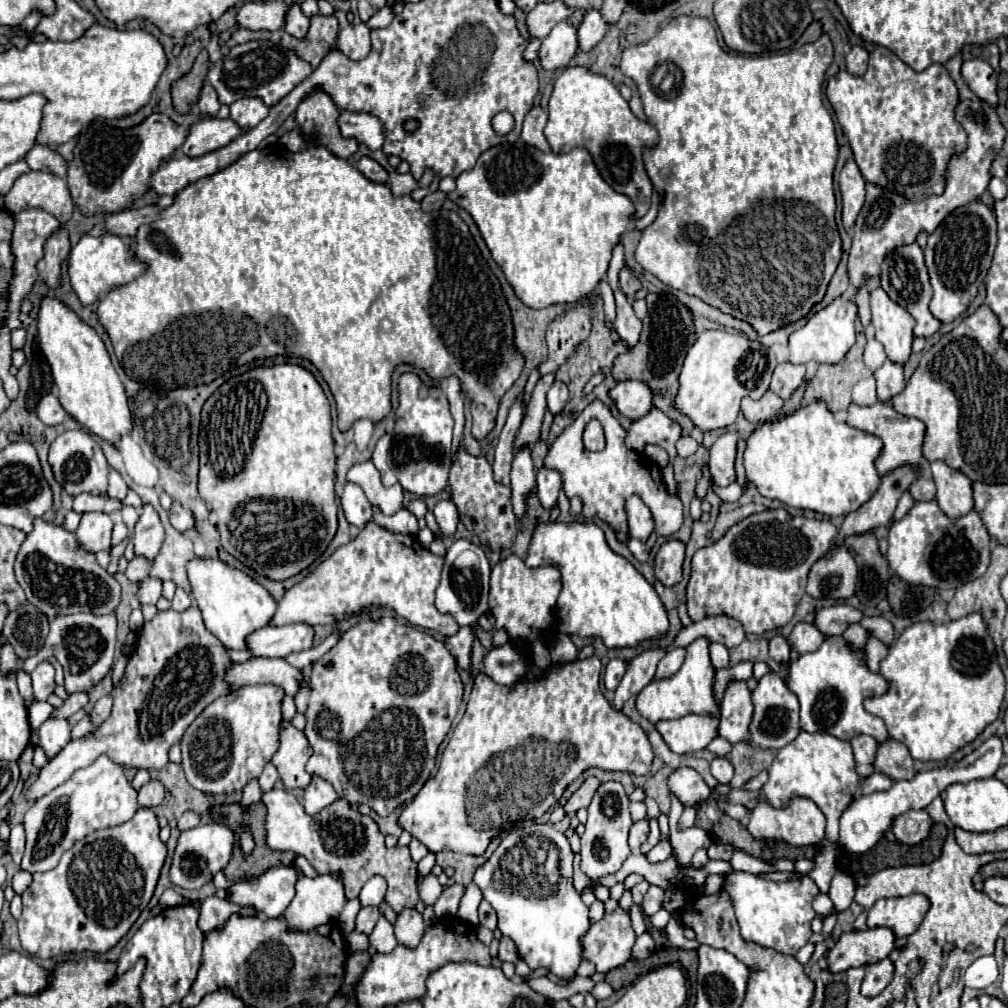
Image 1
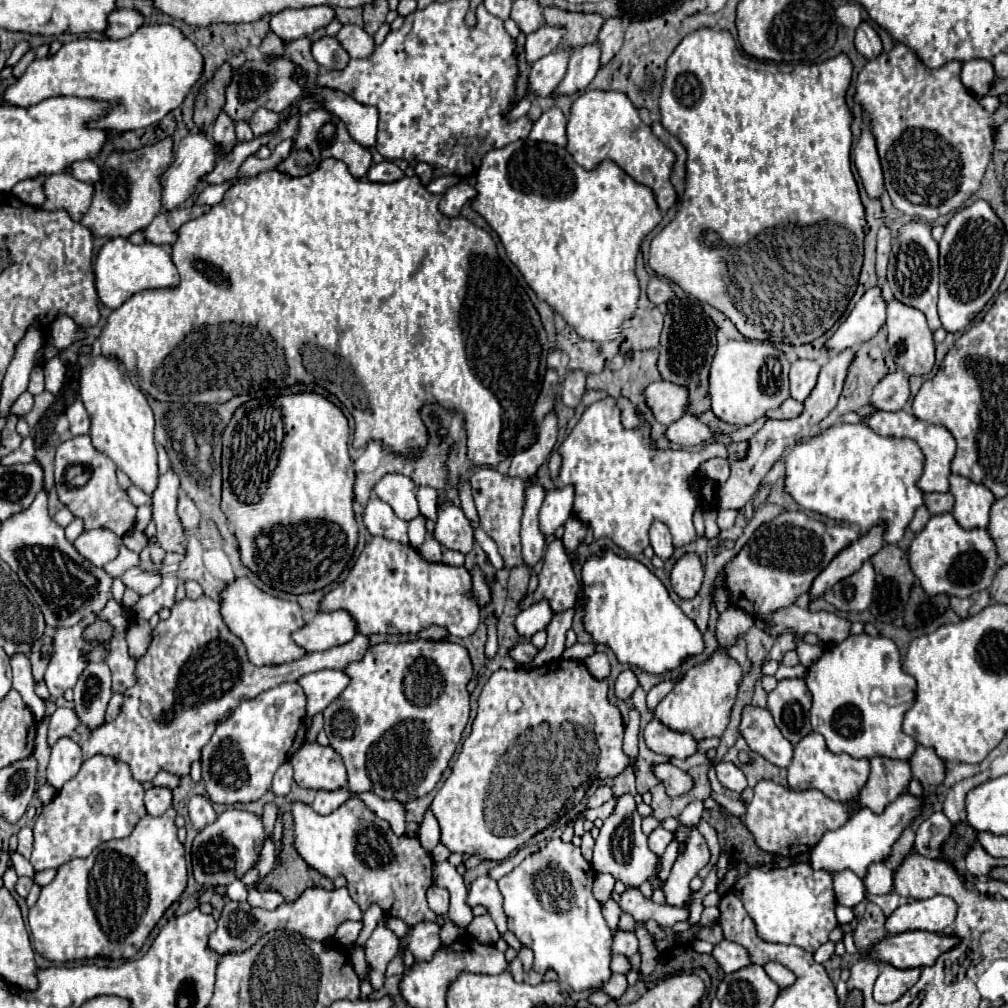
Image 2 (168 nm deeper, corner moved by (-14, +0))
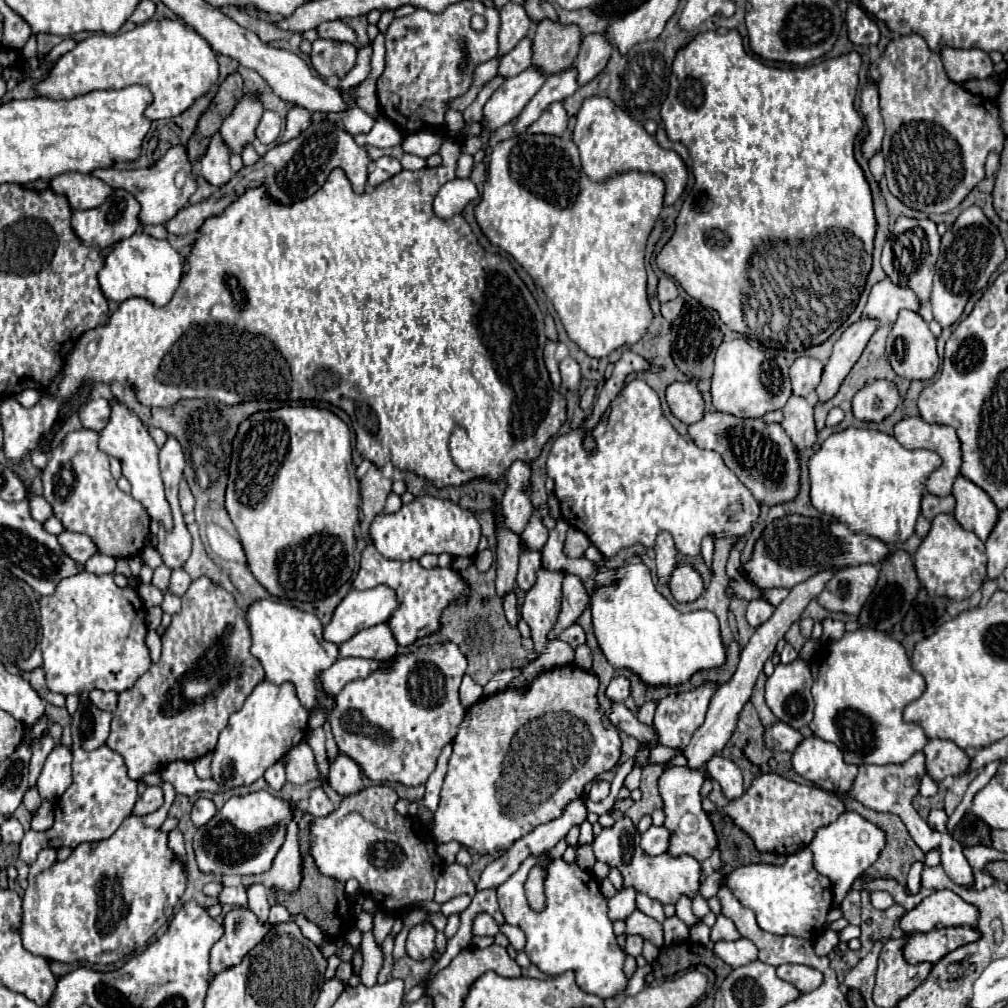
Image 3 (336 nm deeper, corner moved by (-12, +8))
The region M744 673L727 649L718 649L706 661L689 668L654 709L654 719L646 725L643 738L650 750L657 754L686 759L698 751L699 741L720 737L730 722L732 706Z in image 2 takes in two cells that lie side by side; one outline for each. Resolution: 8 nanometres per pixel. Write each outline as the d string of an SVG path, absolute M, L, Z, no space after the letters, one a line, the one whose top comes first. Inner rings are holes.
M718 649L706 661L686 671L682 680L656 705L653 716L671 730L691 732L699 741L720 737L730 722L743 676L740 664L727 649Z
M656 717L646 725L642 735L648 748L657 754L686 759L698 751L699 740L691 732L671 730Z

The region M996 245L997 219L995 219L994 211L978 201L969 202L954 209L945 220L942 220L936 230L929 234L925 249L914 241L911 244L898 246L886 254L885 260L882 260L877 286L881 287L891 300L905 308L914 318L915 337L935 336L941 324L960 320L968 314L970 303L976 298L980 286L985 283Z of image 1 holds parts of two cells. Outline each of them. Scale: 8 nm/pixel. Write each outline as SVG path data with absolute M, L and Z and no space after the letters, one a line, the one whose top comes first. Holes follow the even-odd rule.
M978 201L958 207L931 232L923 252L933 291L929 309L941 324L962 319L990 270L997 245L997 219L991 207Z
M916 241L898 246L898 248L894 248L892 252L886 254L885 260L882 260L877 286L881 287L891 300L905 308L914 318L915 328L913 333L915 337L928 338L936 335L941 328L941 322L934 318L929 309L933 291L925 266L925 254Z

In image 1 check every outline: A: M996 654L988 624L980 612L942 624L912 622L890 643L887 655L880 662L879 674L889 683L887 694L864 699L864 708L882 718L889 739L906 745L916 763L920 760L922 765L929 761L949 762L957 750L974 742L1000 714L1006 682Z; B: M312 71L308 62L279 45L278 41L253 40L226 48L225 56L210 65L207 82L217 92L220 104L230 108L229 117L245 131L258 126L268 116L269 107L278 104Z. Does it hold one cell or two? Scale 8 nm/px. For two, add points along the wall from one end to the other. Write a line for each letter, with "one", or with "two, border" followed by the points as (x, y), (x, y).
A: one
B: two, border (228, 106), (236, 99), (252, 96), (258, 97), (268, 107)

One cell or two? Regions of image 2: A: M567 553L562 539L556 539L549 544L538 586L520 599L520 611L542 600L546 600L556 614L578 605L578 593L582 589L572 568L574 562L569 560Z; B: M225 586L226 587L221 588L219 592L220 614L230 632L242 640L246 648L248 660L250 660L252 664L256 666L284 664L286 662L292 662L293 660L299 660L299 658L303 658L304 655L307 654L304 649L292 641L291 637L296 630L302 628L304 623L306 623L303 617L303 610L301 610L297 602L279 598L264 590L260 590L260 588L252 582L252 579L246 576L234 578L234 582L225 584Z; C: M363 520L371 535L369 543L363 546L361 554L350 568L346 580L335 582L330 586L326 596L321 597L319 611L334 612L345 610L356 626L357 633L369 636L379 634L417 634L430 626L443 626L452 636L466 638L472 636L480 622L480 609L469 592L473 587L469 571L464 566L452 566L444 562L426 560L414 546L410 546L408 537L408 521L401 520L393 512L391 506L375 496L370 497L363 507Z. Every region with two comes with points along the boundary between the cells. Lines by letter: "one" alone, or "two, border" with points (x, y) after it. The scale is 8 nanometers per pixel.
A: one
B: one
C: two, border (371, 537), (379, 534), (408, 544)

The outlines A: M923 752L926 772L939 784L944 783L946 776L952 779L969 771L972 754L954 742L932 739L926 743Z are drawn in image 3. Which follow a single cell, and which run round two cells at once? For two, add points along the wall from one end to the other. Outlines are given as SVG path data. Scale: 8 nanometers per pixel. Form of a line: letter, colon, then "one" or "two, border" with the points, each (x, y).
A: one

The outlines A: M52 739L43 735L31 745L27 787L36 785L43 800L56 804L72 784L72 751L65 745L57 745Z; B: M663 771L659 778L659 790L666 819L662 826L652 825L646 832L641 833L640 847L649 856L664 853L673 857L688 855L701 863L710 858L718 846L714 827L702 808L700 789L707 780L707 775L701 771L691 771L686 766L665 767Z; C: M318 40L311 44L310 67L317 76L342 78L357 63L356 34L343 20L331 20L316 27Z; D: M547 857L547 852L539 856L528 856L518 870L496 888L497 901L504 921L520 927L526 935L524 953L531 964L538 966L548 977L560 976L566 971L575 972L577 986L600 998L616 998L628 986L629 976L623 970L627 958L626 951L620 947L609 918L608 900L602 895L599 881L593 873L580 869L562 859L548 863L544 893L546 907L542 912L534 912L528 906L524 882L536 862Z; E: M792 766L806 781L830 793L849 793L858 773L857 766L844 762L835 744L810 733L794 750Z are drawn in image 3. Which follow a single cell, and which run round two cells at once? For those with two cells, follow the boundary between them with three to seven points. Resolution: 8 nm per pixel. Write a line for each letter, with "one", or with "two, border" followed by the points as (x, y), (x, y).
A: two, border (57, 745), (45, 757), (36, 778), (36, 784)
B: two, border (662, 825), (669, 831), (668, 852)
C: two, border (318, 38), (336, 39), (354, 44)
D: one
E: one

